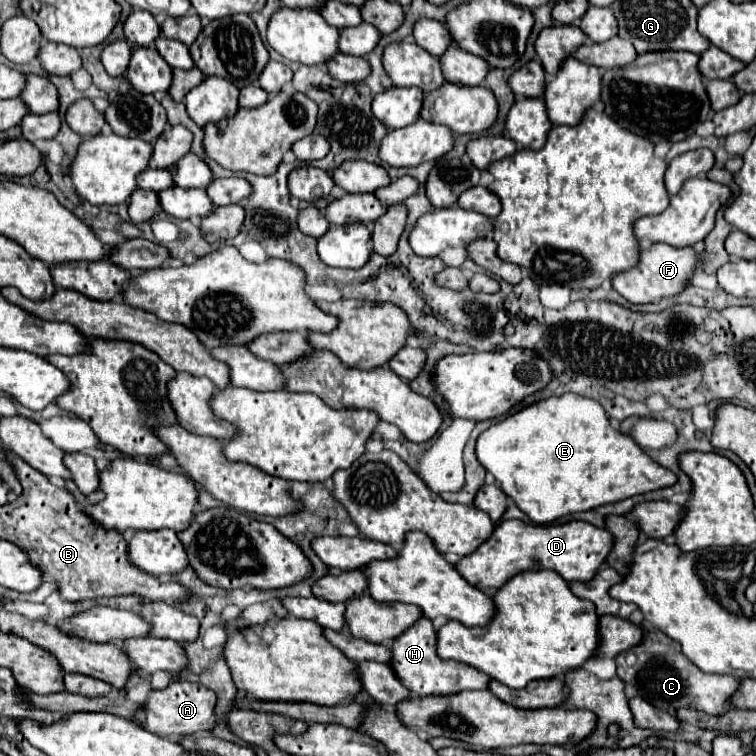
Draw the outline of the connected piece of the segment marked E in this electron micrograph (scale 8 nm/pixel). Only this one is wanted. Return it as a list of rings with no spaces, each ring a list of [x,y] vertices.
[[[575,393],[537,401],[491,425],[477,439],[477,459],[495,477],[501,491],[511,497],[517,507],[535,523],[551,523],[561,515],[589,511],[605,503],[615,503],[633,495],[673,485],[677,481],[669,469],[647,457],[631,437],[613,429],[597,401],[579,397]]]

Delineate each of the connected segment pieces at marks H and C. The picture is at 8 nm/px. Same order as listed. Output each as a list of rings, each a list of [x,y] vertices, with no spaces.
[[[421,617],[417,619],[407,631],[403,631],[399,637],[391,641],[391,667],[395,669],[395,675],[399,681],[419,697],[425,695],[451,695],[465,689],[487,689],[489,677],[465,663],[459,661],[443,661],[435,653],[435,627],[429,619]]]
[[[661,631],[645,633],[645,639],[629,651],[623,651],[615,657],[617,675],[627,683],[637,687],[641,697],[653,703],[661,711],[673,713],[675,709],[697,709],[709,715],[721,715],[729,709],[727,699],[735,693],[739,681],[731,675],[711,675],[697,669],[689,659],[681,655],[679,643],[669,639]]]

